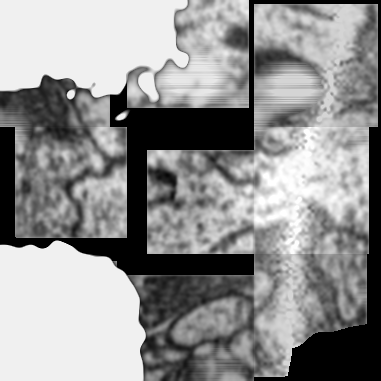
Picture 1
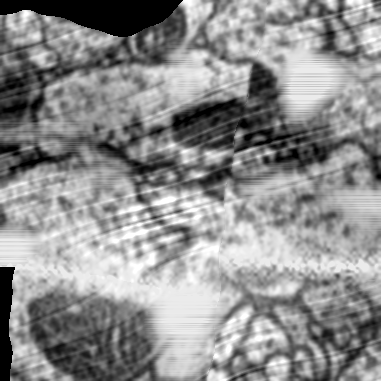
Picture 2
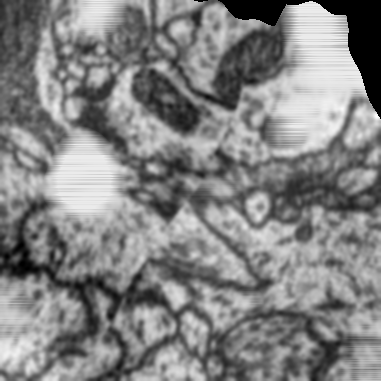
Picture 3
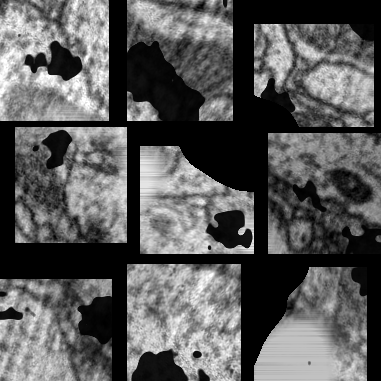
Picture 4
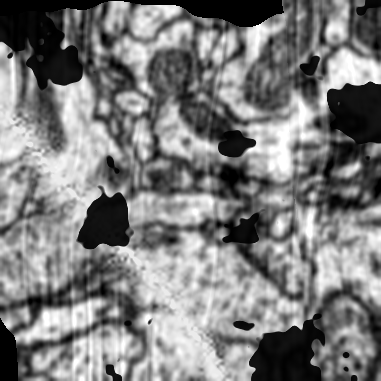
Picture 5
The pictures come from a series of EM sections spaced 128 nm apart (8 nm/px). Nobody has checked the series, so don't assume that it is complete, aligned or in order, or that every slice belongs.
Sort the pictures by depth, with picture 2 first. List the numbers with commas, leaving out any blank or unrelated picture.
2, 1, 4, 3, 5

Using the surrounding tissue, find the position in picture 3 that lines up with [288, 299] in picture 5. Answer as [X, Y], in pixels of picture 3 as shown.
[251, 273]

